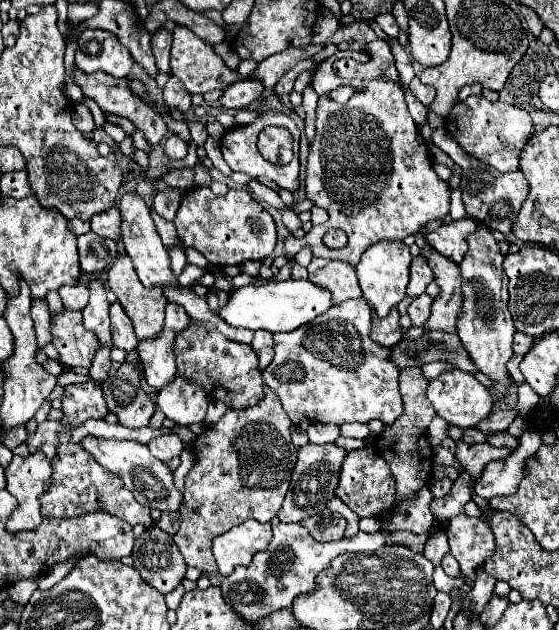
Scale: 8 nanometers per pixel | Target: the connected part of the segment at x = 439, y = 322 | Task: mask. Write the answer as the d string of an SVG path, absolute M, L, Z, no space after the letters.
M426 245L422 253L428 257L428 263L434 271L434 281L440 287L440 293L432 303L432 315L428 317L426 325L422 325L422 329L424 333L432 333L432 331L456 333L456 321L462 313L460 269L454 261L448 261L448 257L440 255L430 245Z

